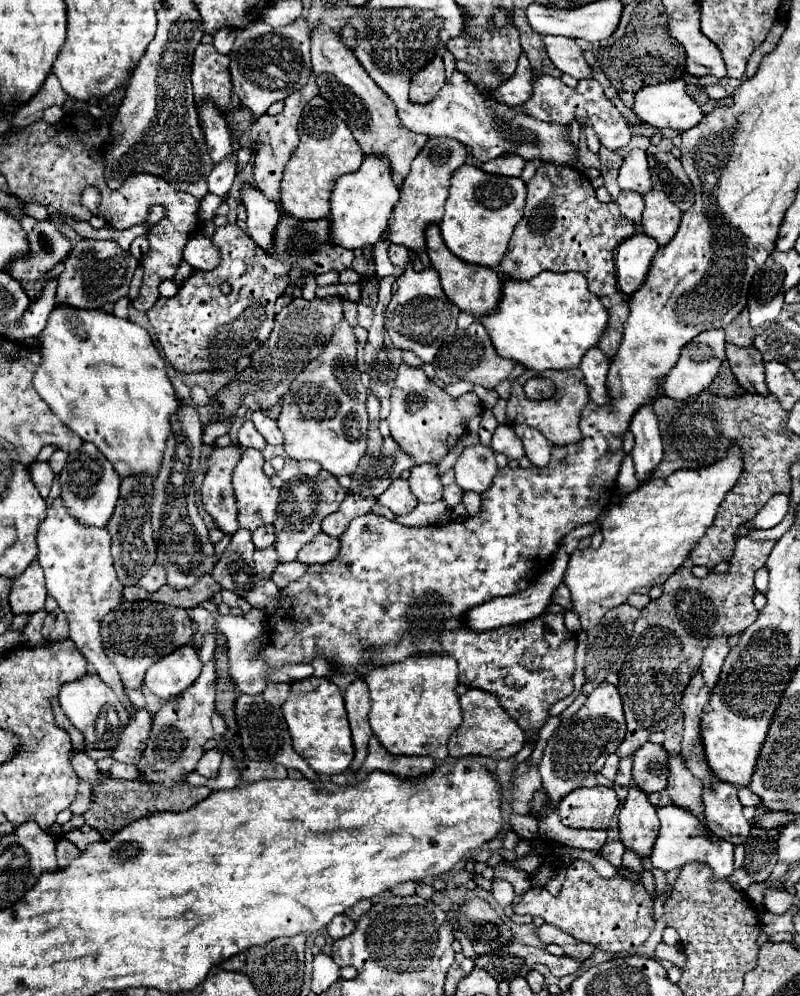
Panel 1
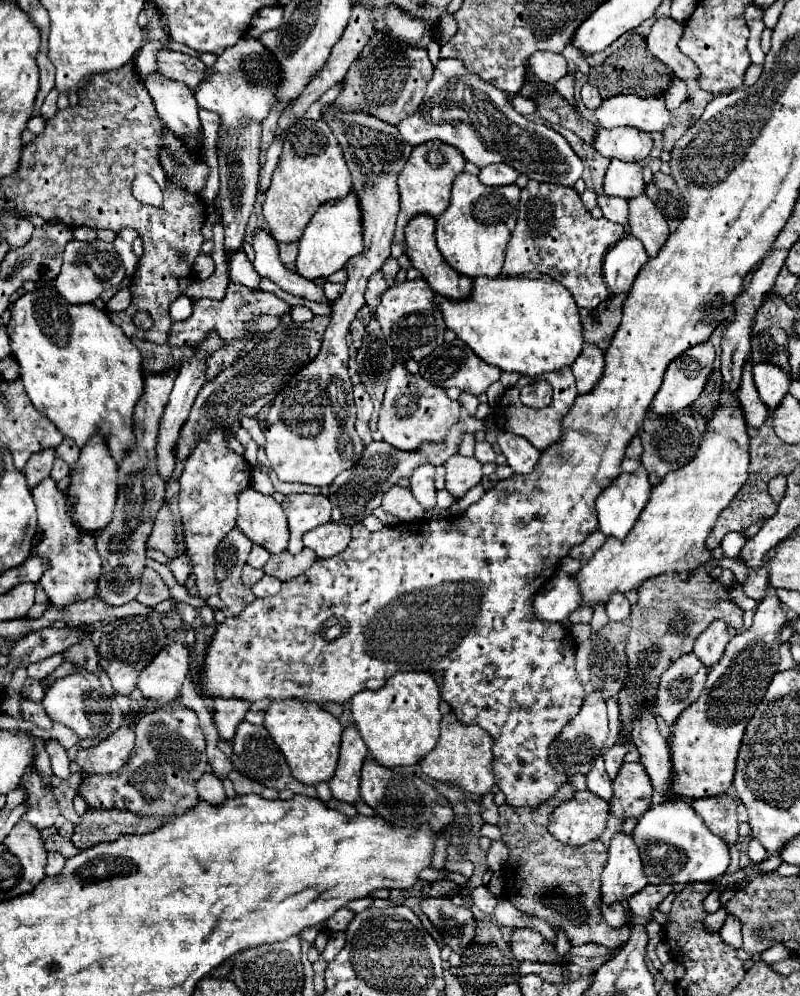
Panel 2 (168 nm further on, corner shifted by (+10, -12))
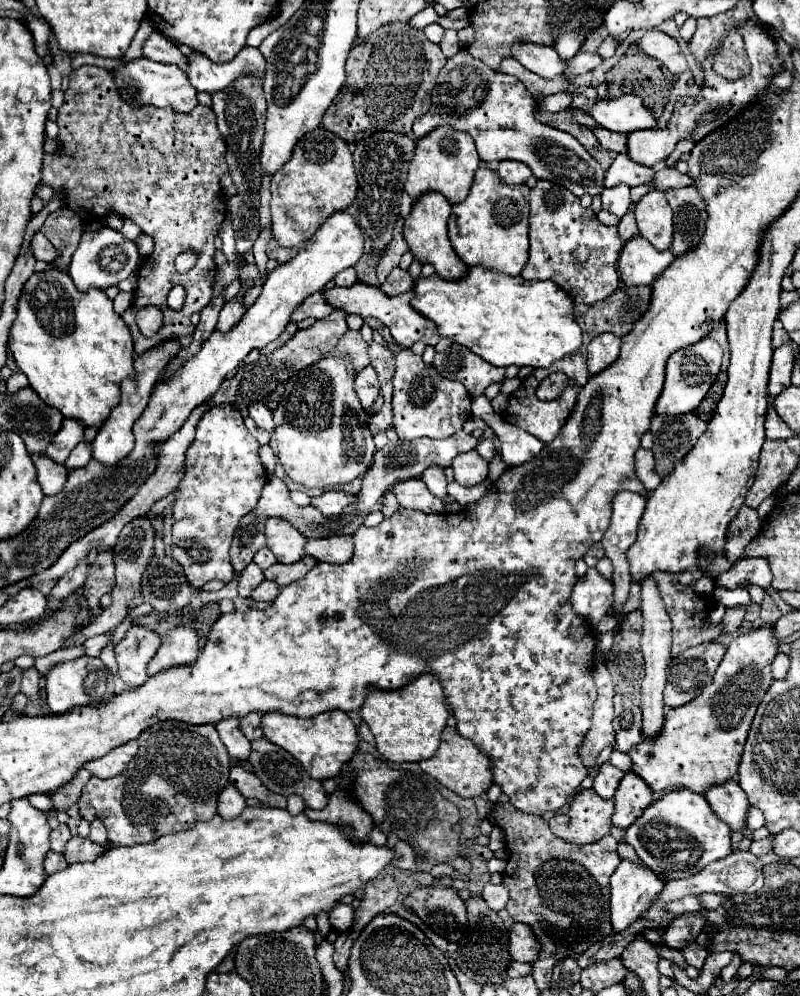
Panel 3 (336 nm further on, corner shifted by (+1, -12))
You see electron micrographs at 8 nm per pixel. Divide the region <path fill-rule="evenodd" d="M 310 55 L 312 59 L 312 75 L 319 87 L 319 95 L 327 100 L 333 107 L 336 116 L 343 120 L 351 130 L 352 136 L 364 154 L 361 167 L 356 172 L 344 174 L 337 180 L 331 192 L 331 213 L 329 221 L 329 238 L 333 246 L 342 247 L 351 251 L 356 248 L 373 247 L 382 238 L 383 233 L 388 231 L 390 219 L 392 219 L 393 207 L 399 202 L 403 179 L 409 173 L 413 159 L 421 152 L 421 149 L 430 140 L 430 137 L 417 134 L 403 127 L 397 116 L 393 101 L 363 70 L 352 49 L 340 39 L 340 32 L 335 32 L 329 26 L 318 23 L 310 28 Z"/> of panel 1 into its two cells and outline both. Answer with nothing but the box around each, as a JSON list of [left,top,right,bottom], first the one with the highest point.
[[309,23,430,187],[329,153,400,251]]

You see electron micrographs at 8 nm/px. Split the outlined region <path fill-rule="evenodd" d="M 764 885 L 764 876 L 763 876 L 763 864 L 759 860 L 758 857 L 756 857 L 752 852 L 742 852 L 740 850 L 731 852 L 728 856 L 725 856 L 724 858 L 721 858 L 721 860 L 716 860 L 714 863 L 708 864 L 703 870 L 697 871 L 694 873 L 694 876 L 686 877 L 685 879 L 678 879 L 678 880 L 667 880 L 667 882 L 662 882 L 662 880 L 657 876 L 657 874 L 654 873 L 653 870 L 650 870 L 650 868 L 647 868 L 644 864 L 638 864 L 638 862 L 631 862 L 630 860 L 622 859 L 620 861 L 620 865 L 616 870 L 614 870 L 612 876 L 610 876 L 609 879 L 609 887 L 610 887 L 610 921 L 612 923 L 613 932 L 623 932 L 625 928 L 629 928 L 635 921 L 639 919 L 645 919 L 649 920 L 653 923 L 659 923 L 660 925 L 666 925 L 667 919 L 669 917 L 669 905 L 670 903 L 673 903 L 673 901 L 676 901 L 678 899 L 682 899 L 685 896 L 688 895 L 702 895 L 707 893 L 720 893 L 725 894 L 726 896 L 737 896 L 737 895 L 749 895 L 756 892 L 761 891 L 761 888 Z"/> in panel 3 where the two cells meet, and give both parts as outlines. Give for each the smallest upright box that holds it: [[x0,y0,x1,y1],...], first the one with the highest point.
[[641,850,764,925],[609,859,664,933]]

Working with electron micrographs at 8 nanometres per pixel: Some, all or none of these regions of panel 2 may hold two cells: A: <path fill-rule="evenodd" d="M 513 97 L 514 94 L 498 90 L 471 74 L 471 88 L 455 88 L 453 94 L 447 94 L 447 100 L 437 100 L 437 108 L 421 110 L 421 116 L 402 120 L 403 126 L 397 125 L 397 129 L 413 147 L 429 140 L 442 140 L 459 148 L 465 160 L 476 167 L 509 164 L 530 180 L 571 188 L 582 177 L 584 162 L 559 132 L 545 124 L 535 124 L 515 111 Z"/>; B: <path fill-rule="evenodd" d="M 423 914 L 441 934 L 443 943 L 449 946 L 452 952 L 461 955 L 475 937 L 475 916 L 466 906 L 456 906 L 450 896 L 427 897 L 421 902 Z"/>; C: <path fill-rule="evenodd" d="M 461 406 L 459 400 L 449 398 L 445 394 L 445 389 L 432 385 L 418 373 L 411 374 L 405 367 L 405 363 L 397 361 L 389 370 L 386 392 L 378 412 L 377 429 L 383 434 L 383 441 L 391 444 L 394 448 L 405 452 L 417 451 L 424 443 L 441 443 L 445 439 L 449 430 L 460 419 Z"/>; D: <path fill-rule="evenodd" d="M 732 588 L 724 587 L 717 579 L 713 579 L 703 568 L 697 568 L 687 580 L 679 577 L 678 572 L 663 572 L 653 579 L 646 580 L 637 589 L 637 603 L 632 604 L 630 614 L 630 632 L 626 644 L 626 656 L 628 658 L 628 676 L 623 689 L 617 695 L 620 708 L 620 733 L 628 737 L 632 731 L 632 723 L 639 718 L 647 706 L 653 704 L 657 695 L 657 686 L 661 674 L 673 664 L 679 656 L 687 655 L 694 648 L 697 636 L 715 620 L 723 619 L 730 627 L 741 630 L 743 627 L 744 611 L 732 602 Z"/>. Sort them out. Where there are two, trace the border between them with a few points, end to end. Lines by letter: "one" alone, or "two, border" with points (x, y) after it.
A: one
B: one
C: one
D: one

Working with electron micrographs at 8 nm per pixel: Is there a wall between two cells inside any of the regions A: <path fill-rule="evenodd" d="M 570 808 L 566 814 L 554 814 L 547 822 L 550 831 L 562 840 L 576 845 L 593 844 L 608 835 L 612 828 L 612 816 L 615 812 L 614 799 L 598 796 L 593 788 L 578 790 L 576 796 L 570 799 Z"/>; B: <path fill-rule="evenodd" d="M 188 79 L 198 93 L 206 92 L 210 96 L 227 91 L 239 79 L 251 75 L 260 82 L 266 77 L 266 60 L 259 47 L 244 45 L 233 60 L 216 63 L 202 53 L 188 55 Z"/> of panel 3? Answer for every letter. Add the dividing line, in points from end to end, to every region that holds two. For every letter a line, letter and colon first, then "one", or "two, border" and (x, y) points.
A: one
B: one

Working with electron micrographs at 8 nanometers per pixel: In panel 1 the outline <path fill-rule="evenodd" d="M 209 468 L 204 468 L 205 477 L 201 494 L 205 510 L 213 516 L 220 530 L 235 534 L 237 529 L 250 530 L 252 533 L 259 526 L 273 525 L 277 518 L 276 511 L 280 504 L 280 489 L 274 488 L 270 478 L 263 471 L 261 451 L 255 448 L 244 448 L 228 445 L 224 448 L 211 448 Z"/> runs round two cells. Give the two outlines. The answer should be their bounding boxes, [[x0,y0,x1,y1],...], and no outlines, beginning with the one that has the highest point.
[[200,445,242,535],[232,448,280,533]]

